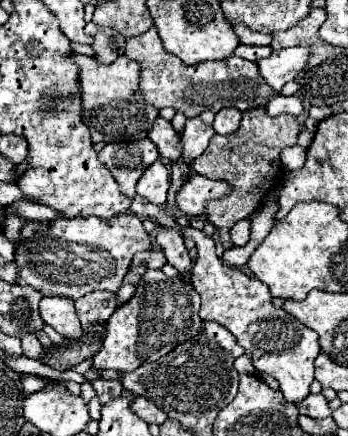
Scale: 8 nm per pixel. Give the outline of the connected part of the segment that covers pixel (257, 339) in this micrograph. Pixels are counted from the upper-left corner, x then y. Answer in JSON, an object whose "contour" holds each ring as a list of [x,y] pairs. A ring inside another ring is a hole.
{"contour":[[[139,195],[132,200],[130,211],[141,218],[158,220],[160,226],[178,228],[184,236],[190,236],[196,242],[198,258],[192,268],[192,286],[194,290],[198,290],[202,298],[200,318],[214,320],[226,326],[236,336],[238,344],[246,350],[254,368],[274,376],[280,382],[280,390],[288,402],[304,400],[310,394],[310,384],[314,380],[314,360],[320,352],[316,332],[312,332],[294,316],[290,316],[286,310],[276,308],[272,304],[266,284],[260,284],[260,280],[250,278],[244,272],[224,264],[224,260],[216,256],[214,240],[206,236],[202,230],[194,230],[192,226],[188,228],[178,226],[170,212],[162,210],[160,206],[154,206]]]}

